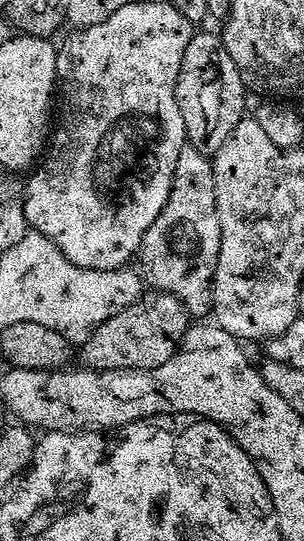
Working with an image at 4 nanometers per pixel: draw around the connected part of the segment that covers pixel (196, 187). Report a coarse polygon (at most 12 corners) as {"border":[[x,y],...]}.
{"border":[[185,146],[140,274],[208,316],[219,261],[210,156]]}

